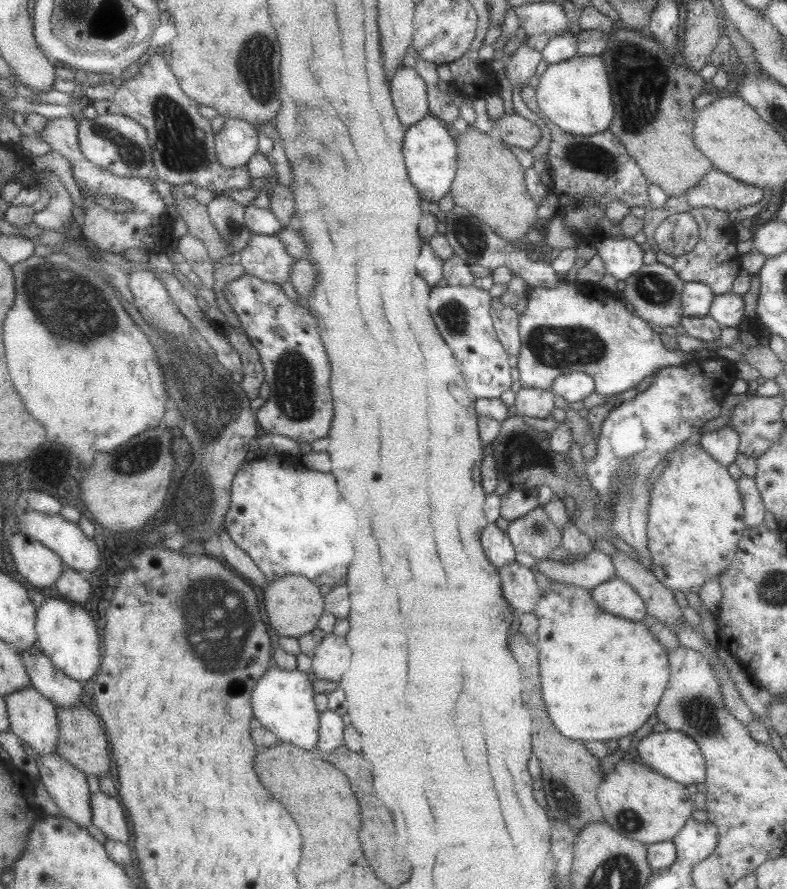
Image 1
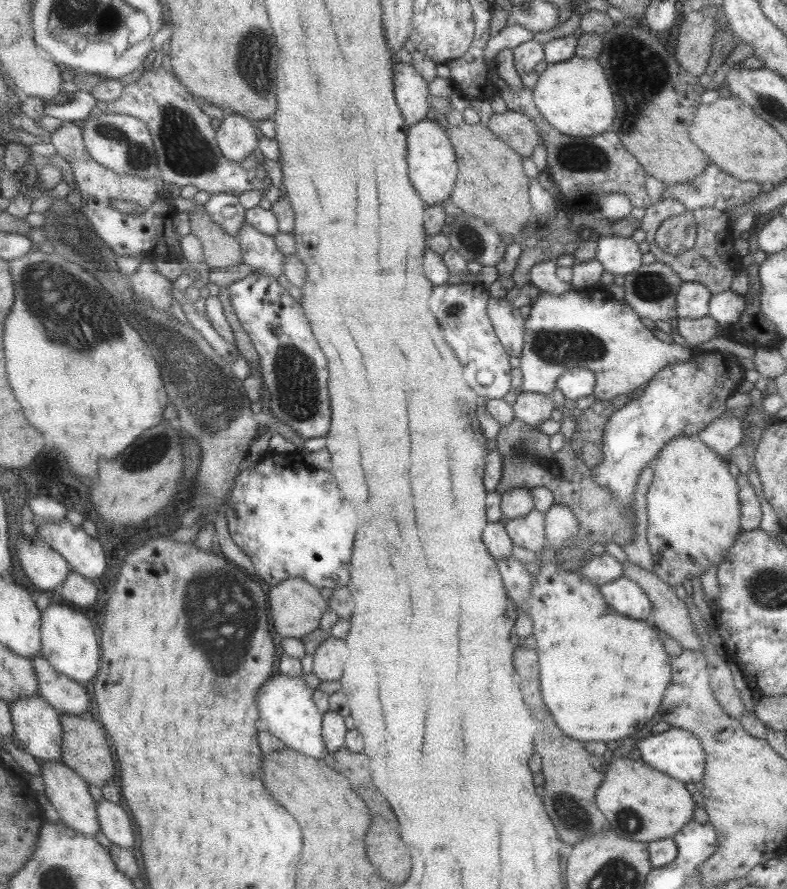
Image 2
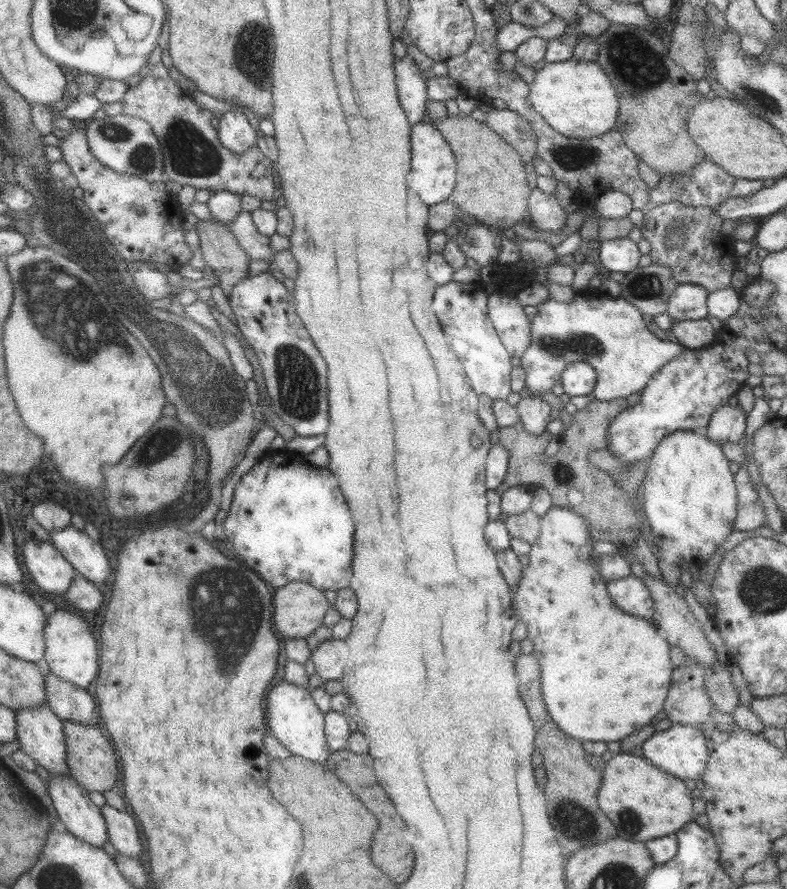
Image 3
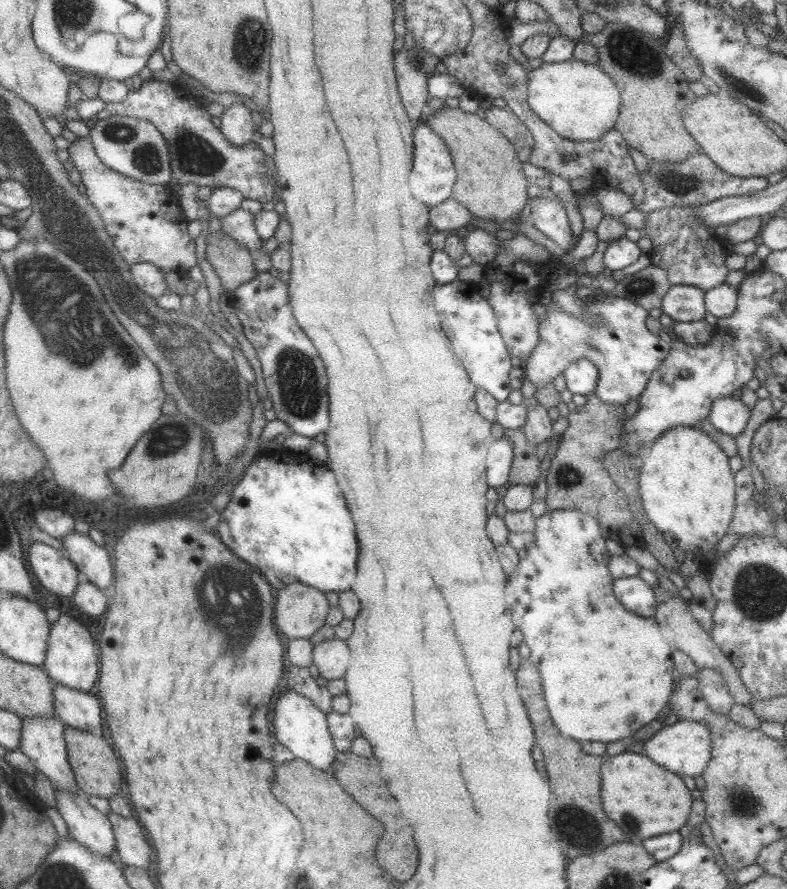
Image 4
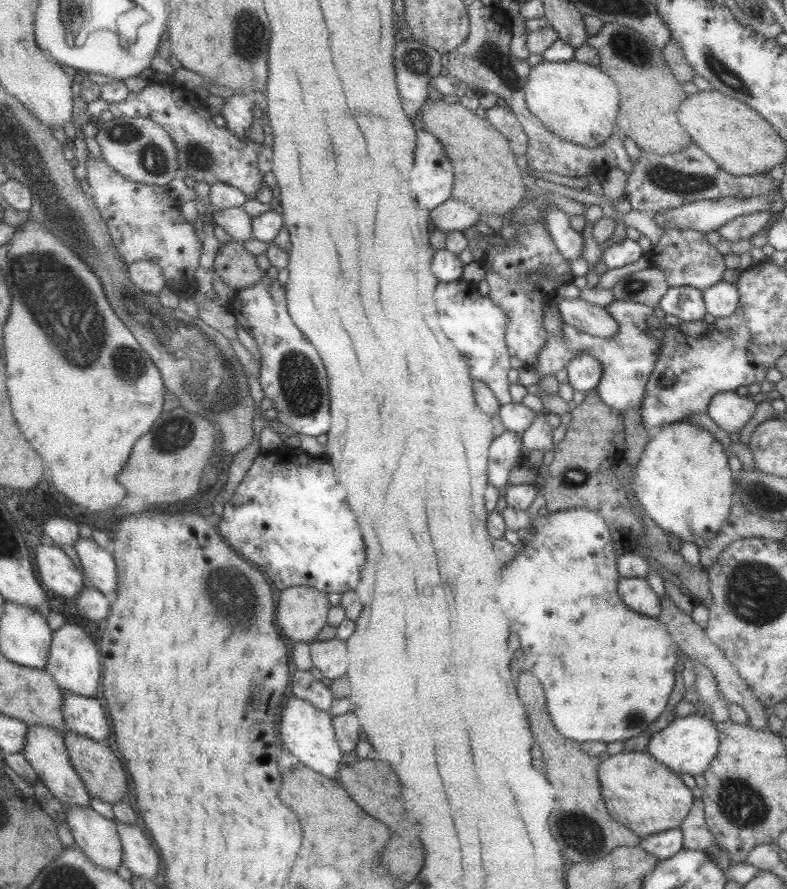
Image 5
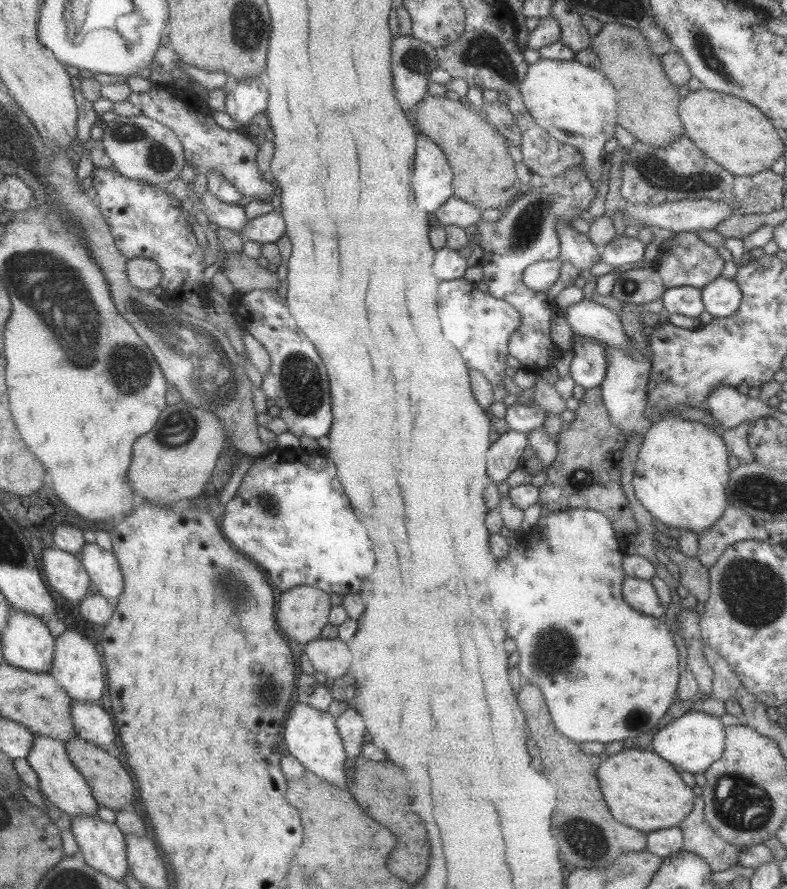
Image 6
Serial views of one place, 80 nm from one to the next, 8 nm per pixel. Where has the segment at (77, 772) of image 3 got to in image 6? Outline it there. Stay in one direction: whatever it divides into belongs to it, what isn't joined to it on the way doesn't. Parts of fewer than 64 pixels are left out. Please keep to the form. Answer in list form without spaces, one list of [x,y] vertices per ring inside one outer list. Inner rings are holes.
[[[73,738],[64,742],[66,754],[68,754],[71,764],[80,772],[81,776],[85,778],[87,787],[90,788],[91,794],[98,802],[113,811],[121,809],[132,810],[132,803],[134,801],[133,779],[127,774],[127,770],[121,766],[117,757],[110,756],[106,751],[85,742],[81,738]]]

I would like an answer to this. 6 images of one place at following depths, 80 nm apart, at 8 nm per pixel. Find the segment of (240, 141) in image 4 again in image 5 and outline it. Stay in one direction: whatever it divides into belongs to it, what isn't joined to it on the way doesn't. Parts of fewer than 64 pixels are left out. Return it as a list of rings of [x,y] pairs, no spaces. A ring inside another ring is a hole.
[[[243,91],[226,98],[225,102],[220,103],[222,109],[220,114],[225,120],[225,128],[232,132],[237,138],[244,138],[245,132],[251,126],[253,115],[253,105],[265,95],[263,91],[257,92]]]

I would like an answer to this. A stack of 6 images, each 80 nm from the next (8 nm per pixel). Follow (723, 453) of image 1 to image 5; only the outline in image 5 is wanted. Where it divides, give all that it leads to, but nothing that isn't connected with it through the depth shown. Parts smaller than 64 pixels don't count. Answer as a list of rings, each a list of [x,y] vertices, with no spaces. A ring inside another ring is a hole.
[[[735,392],[717,393],[709,401],[706,413],[725,432],[738,432],[753,416],[758,403]]]

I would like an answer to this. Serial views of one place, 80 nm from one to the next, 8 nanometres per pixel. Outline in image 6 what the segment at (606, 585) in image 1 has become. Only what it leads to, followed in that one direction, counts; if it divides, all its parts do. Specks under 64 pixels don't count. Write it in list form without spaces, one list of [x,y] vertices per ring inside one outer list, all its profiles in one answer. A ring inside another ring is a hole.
[[[627,576],[621,583],[621,592],[624,601],[633,610],[654,617],[664,614],[665,607],[657,599],[655,589],[653,589],[649,580]]]

